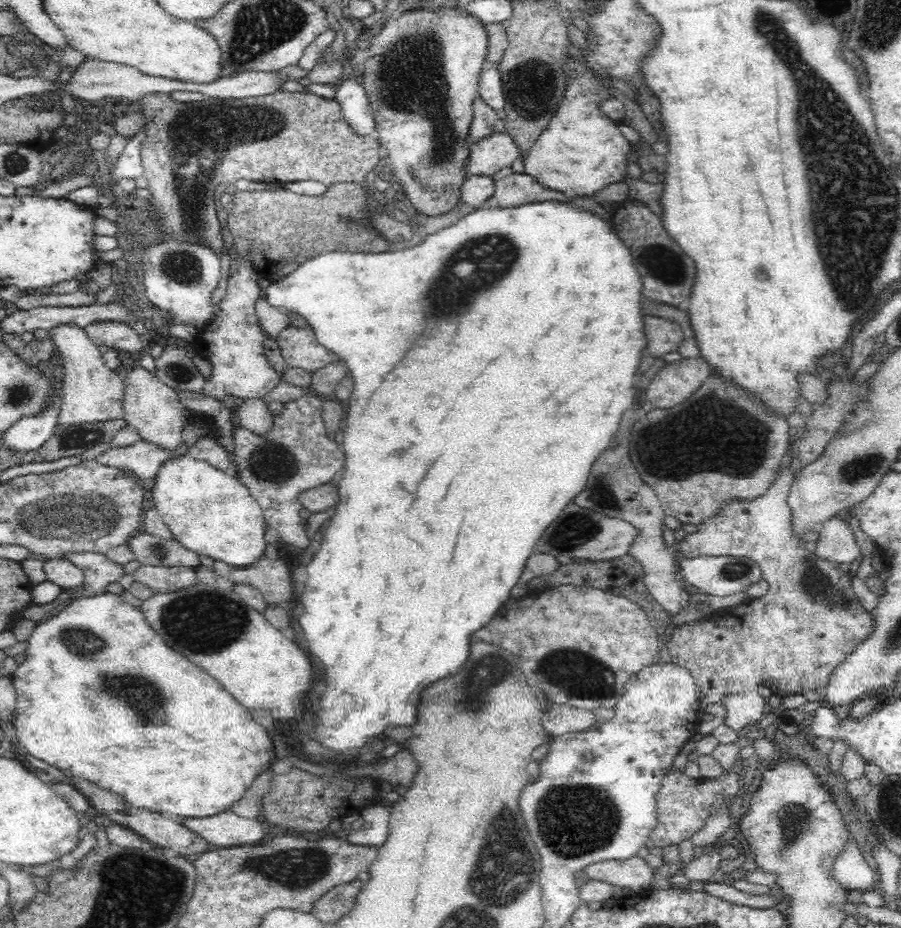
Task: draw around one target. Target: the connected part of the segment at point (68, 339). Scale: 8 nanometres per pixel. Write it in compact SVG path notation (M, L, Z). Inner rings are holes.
M64 324L50 331L56 345L56 355L62 365L63 385L58 404L56 427L124 419L124 394L126 375L104 366L102 347L96 346L83 331L73 324Z

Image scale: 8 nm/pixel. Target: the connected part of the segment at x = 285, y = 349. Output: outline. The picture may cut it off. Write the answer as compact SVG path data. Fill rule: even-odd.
M289 324L277 334L275 340L288 367L313 373L338 359L334 351L328 350L317 341L309 326L296 328Z

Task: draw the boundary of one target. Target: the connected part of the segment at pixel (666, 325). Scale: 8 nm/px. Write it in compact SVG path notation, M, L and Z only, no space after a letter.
M644 315L643 326L646 346L652 356L663 357L668 352L678 350L683 341L683 329L680 325L654 316Z

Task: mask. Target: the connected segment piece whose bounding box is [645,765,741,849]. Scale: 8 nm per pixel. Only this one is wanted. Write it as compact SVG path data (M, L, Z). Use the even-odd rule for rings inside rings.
M674 765L669 774L662 780L662 788L658 790L656 800L658 809L658 824L649 834L645 846L650 848L664 848L667 845L679 844L702 828L703 822L709 815L711 804L720 797L734 800L741 789L740 776L726 772L718 780L704 780L703 778L690 778Z

